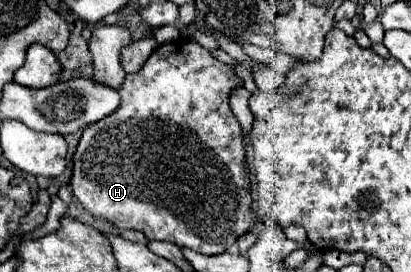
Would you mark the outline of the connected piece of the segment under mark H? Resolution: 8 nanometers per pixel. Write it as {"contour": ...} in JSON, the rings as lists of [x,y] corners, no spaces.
{"contour":[[[176,39],[172,43],[164,43],[160,45],[150,59],[144,63],[144,67],[138,73],[130,73],[126,77],[126,81],[122,83],[122,105],[118,107],[118,113],[112,113],[110,117],[90,125],[84,129],[76,153],[72,157],[74,163],[74,173],[72,173],[72,193],[74,197],[84,205],[86,211],[90,211],[96,217],[102,217],[118,227],[124,229],[138,229],[142,231],[148,239],[158,239],[158,241],[170,241],[176,243],[180,247],[190,247],[198,253],[204,255],[220,255],[224,251],[228,251],[236,239],[240,235],[244,235],[246,231],[250,231],[256,223],[256,215],[252,213],[250,205],[252,205],[252,197],[250,197],[250,179],[248,179],[248,167],[244,161],[244,143],[242,143],[242,129],[240,123],[236,123],[230,105],[228,105],[228,97],[230,91],[234,87],[238,87],[242,81],[238,79],[238,75],[234,73],[232,65],[220,63],[216,61],[204,47],[200,47],[196,41],[188,41],[188,39]]]}

